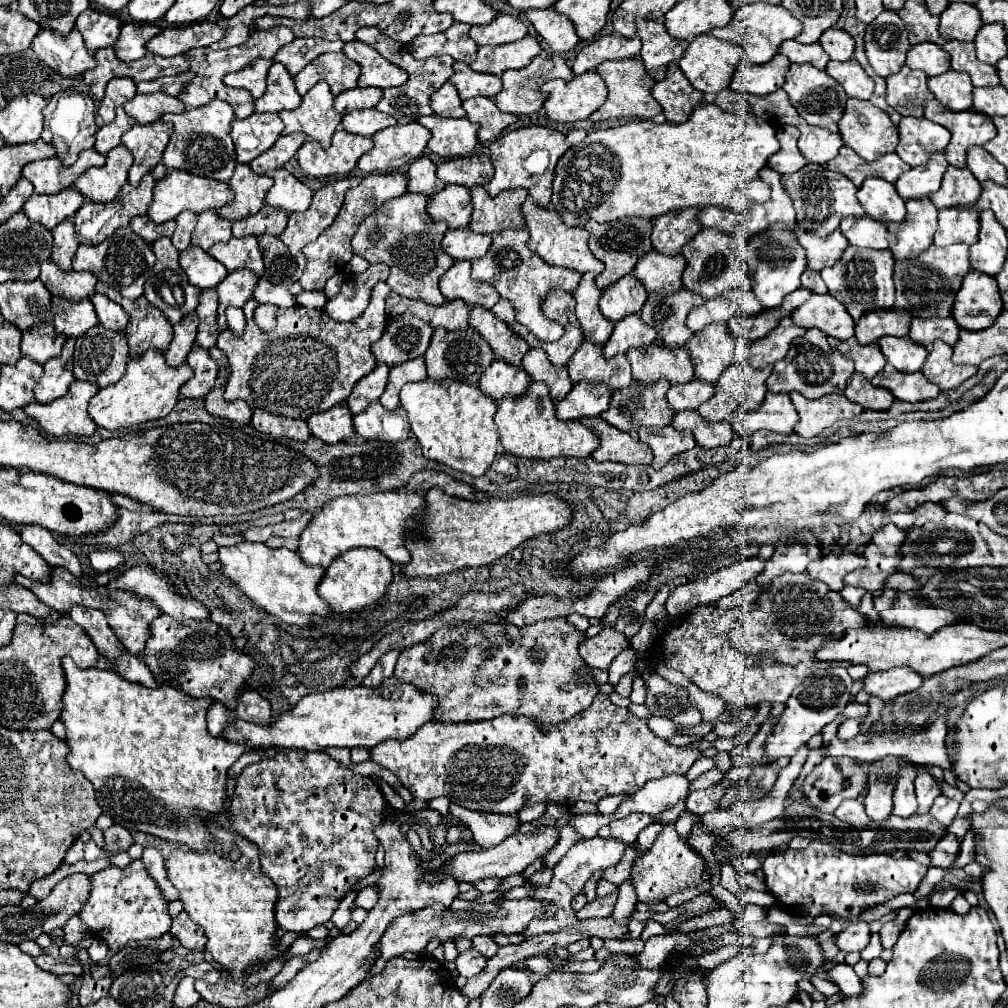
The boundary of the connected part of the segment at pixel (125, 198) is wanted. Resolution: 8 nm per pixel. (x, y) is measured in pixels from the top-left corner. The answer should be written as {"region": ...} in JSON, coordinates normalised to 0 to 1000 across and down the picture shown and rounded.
{"region":[[[145,174],[143,180],[137,184],[137,186],[131,186],[129,182],[125,182],[119,191],[115,193],[113,199],[109,201],[91,201],[91,199],[85,199],[77,209],[75,209],[75,235],[81,243],[95,243],[95,241],[101,241],[103,237],[107,237],[115,227],[119,225],[125,225],[129,221],[131,215],[137,215],[137,213],[145,213],[149,201],[151,201],[151,195],[153,195],[153,182],[151,180],[151,174]]]}

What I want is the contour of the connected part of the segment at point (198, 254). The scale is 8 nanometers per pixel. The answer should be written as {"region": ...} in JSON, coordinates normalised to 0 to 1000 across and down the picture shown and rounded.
{"region":[[[192,243],[179,251],[179,265],[187,273],[187,279],[196,287],[214,285],[226,271],[218,259]]]}

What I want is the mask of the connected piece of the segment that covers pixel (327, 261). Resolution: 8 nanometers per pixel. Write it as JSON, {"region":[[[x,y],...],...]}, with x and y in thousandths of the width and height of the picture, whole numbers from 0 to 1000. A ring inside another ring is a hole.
{"region":[[[375,172],[375,174],[365,174],[359,178],[359,182],[351,188],[347,188],[343,191],[343,197],[341,197],[341,203],[337,207],[337,211],[333,213],[331,221],[310,241],[306,241],[302,245],[302,255],[304,255],[304,267],[298,275],[298,283],[300,287],[304,289],[319,289],[323,279],[337,271],[341,267],[341,263],[349,257],[349,245],[347,245],[347,239],[349,239],[349,233],[353,231],[355,223],[361,219],[363,213],[367,213],[369,209],[373,209],[381,199],[389,197],[389,195],[397,195],[403,191],[403,176],[399,172]]]}

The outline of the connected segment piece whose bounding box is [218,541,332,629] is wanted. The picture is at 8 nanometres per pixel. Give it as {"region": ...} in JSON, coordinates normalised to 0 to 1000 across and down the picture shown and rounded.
{"region":[[[242,537],[230,543],[218,543],[216,557],[220,561],[220,570],[230,576],[254,602],[264,604],[286,620],[308,624],[310,610],[329,610],[329,604],[313,588],[313,580],[319,574],[321,564],[300,559],[298,553],[284,543],[270,545],[264,539]]]}

